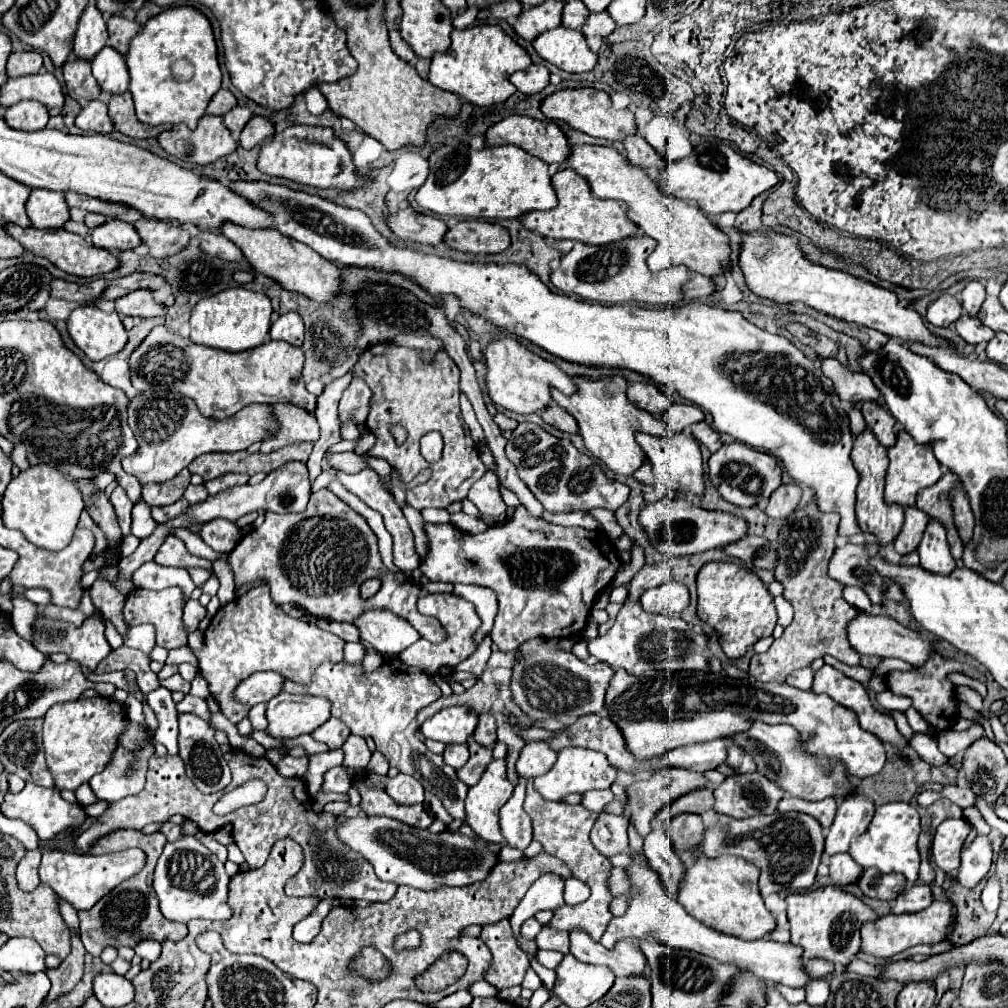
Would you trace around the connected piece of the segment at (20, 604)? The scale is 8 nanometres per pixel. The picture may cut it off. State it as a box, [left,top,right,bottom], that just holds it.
[11,596,37,640]

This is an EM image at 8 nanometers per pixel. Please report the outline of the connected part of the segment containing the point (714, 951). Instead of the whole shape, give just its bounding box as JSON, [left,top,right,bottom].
[601,854,811,988]

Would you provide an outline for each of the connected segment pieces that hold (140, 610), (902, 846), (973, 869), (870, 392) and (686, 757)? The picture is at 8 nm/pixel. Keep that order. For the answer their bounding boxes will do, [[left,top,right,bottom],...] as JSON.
[[125,588,187,650],[849,802,921,884],[959,836,993,888],[821,358,883,404],[655,740,727,772]]

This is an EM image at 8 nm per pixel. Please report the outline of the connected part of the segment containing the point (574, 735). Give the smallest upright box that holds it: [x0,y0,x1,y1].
[551,716,639,774]

